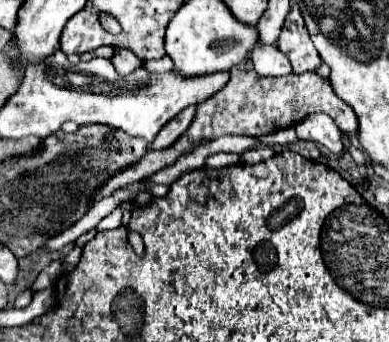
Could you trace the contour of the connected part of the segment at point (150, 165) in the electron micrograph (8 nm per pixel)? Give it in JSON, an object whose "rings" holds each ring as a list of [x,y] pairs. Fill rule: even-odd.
{"rings":[[[233,67],[229,73],[231,73],[229,83],[219,93],[215,93],[211,99],[197,105],[195,119],[191,121],[187,133],[183,133],[183,137],[179,137],[179,141],[175,141],[175,145],[171,145],[163,151],[147,151],[141,161],[115,173],[115,177],[109,177],[95,191],[95,197],[91,197],[91,205],[113,195],[117,189],[123,189],[127,185],[149,179],[159,169],[173,165],[183,153],[189,153],[197,145],[205,145],[205,143],[217,139],[217,137],[223,137],[223,135],[259,137],[261,133],[273,133],[279,129],[295,127],[297,123],[301,123],[311,113],[327,113],[337,123],[337,127],[343,135],[357,137],[357,133],[359,133],[355,111],[351,107],[347,107],[345,101],[341,101],[333,93],[329,81],[319,77],[317,73],[309,71],[303,75],[291,73],[285,77],[261,77],[253,69],[237,69],[237,67]]]}

